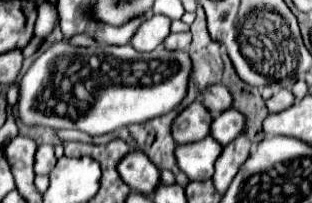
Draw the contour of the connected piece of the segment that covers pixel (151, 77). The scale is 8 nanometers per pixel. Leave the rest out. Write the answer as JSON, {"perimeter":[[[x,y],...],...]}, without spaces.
{"perimeter":[[[65,39],[49,45],[29,67],[19,83],[17,117],[29,127],[49,127],[49,129],[77,129],[91,137],[111,133],[115,129],[127,127],[131,123],[145,123],[159,117],[173,107],[177,107],[187,93],[187,79],[191,73],[191,61],[185,51],[167,51],[157,47],[149,53],[139,53],[131,45],[91,45],[75,47]]]}

